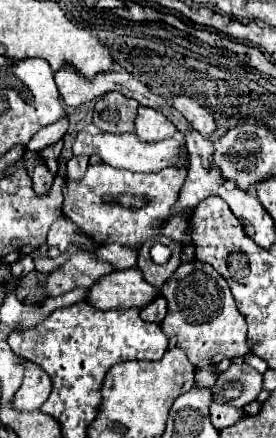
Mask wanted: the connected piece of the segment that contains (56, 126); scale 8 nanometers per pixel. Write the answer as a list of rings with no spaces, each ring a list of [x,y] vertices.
[[[61,119],[52,125],[44,127],[44,129],[40,129],[40,131],[32,137],[32,141],[28,143],[28,149],[30,149],[30,151],[42,151],[42,149],[58,143],[58,141],[66,135],[68,128],[69,120]]]

